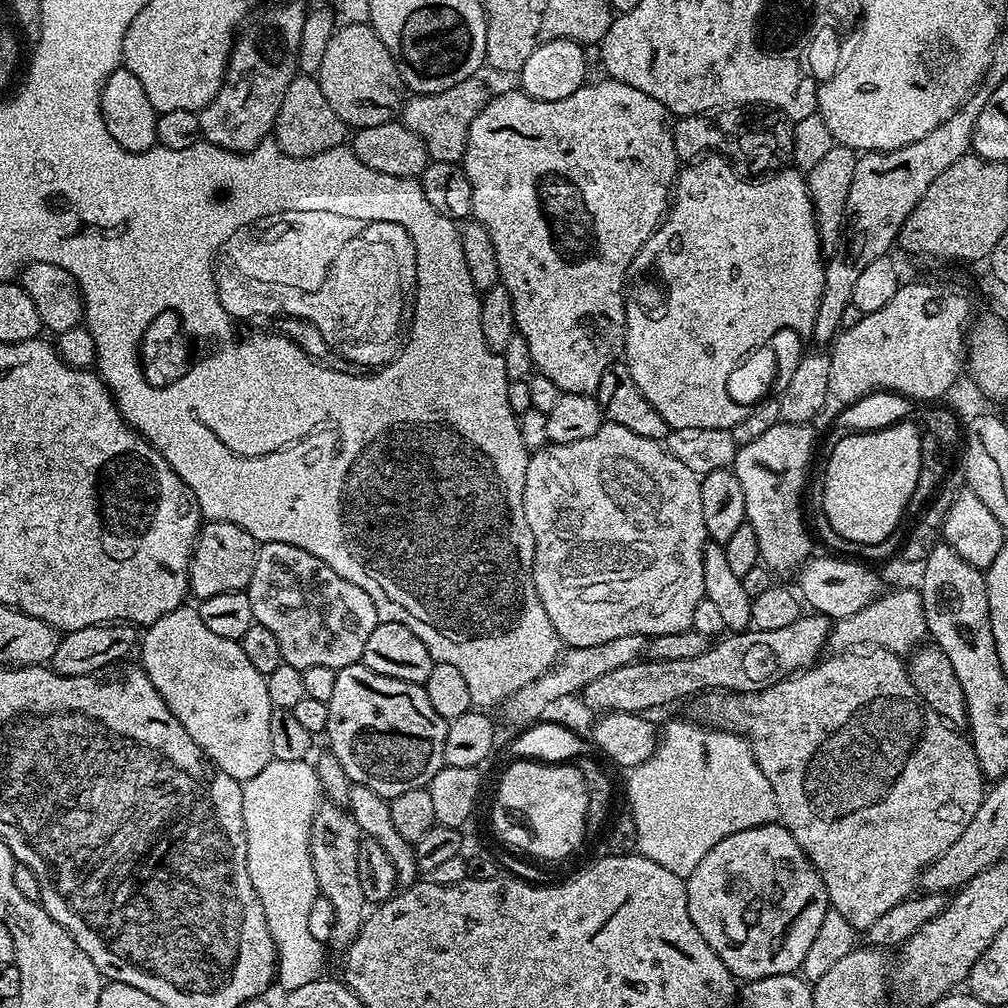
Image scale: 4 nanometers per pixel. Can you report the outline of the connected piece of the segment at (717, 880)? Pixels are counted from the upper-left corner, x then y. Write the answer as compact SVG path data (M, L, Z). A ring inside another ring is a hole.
M779 822L763 824L757 828L742 830L738 834L730 834L730 838L722 838L722 842L718 842L718 846L714 846L714 850L710 850L710 854L706 854L706 858L702 858L702 862L698 862L698 866L694 866L694 870L686 877L686 883L690 918L694 922L694 926L698 926L698 934L702 934L702 938L706 938L710 950L714 950L714 954L718 954L721 962L732 971L733 977L744 982L795 973L801 967L803 959L806 958L807 950L813 945L814 938L821 929L822 918L826 916L830 907L826 886L822 882L818 870L809 862L808 855L802 850L802 846L798 846L798 842L794 842L794 834L790 834L790 830L786 830Z

